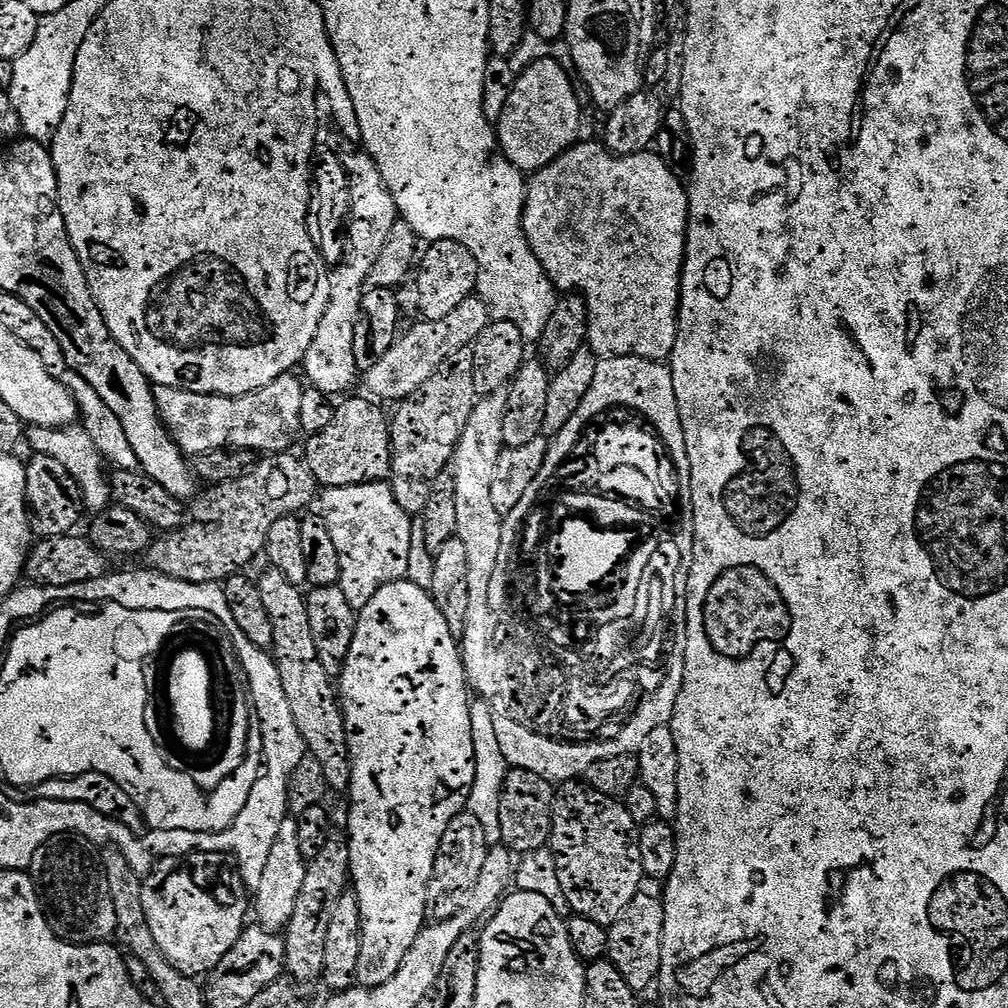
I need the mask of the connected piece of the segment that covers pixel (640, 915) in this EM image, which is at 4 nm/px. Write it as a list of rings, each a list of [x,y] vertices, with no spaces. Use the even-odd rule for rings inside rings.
[[[647,894],[635,896],[622,910],[622,914],[608,928],[607,960],[615,966],[618,974],[637,994],[644,994],[648,987],[657,983],[662,962],[662,930],[664,929],[664,906]]]

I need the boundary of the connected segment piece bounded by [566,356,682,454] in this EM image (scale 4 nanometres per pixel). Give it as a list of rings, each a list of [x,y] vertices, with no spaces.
[[[637,356],[603,357],[594,370],[594,383],[590,386],[590,390],[586,390],[586,398],[582,398],[582,406],[578,406],[578,410],[574,410],[574,418],[570,418],[570,422],[566,422],[566,427],[570,428],[572,445],[577,440],[577,433],[585,423],[588,423],[589,417],[612,404],[634,406],[646,418],[656,420],[658,428],[664,434],[666,448],[669,448],[674,454],[681,451],[682,433],[680,431],[678,398],[674,394],[672,370],[667,363]]]

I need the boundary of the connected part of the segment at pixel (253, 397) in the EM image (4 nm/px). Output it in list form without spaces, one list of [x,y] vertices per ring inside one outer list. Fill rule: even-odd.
[[[296,374],[279,376],[270,386],[245,396],[207,396],[201,392],[178,392],[161,384],[152,393],[164,419],[164,425],[172,433],[181,452],[199,458],[219,448],[248,448],[261,454],[284,454],[301,435],[302,398],[305,385]]]

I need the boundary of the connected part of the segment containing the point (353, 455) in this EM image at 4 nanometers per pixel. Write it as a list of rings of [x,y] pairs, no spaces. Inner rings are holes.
[[[371,399],[348,400],[337,407],[330,426],[316,435],[309,435],[306,463],[314,474],[317,485],[324,488],[379,484],[390,476],[392,433],[390,420],[379,403]]]

